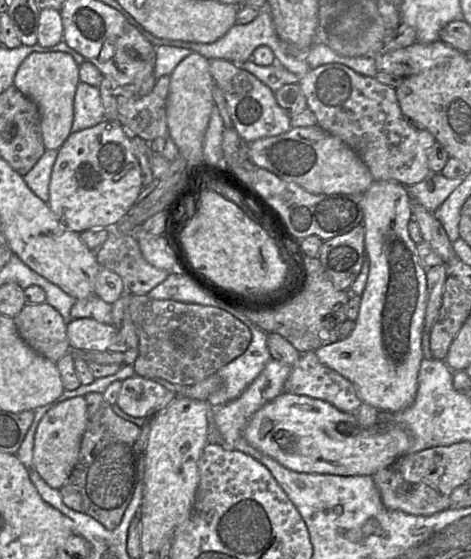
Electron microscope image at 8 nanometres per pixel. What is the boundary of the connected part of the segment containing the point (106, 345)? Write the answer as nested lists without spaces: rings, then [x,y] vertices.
[[[92,318],[72,319],[67,324],[67,337],[71,350],[124,353],[129,349],[113,325]]]

